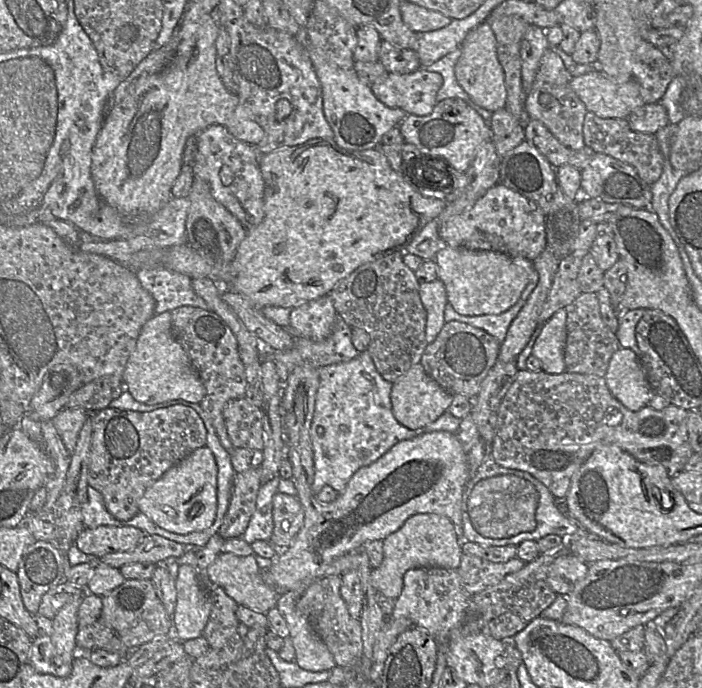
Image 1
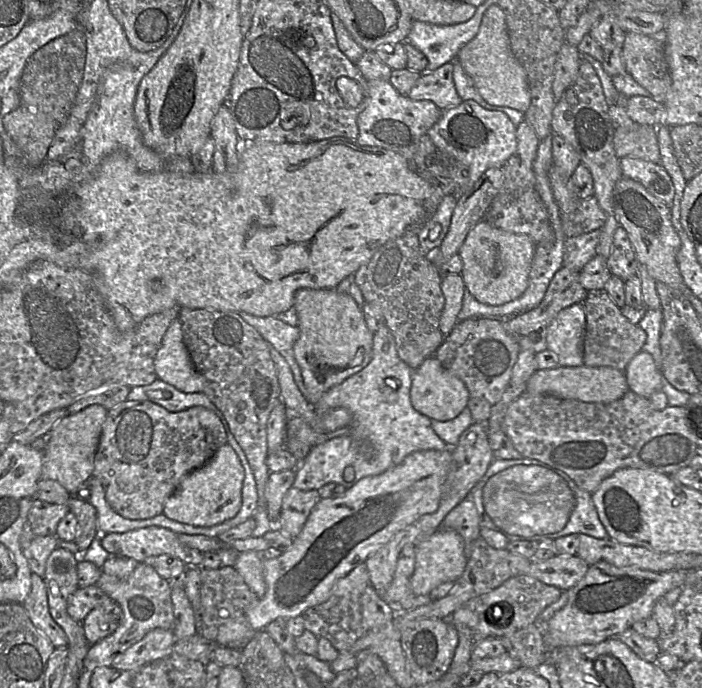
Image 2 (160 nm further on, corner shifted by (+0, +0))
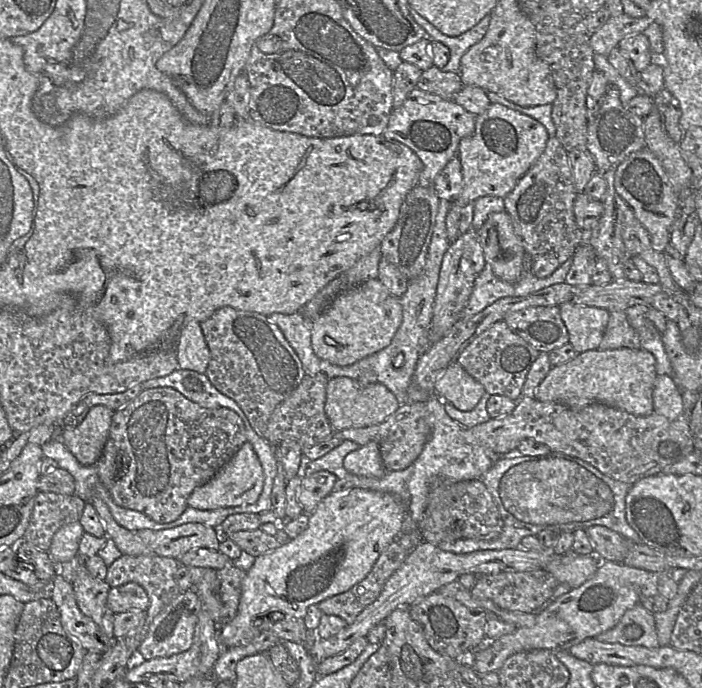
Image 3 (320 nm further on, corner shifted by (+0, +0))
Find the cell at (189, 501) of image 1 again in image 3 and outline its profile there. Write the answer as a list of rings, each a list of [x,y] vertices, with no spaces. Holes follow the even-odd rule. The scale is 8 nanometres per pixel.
[[[245,442],[237,453],[225,463],[205,484],[197,487],[187,500],[188,507],[215,510],[255,503],[263,489],[264,472],[251,443]]]

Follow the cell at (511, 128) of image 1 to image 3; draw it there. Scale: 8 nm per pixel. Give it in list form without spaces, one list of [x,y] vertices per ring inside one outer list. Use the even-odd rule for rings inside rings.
[[[549,136],[543,154],[503,198],[505,212],[510,215],[525,252],[531,258],[531,272],[538,278],[548,277],[571,258],[586,237],[573,214],[577,193],[568,152],[556,137]]]

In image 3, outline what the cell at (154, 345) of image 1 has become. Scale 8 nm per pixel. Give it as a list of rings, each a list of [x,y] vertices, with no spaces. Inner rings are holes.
[[[189,322],[181,331],[176,347],[178,368],[204,374],[210,351],[199,322]]]

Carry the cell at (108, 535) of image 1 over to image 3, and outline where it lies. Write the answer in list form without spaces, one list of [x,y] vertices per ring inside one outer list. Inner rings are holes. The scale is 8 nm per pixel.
[[[196,522],[157,531],[144,529],[136,533],[152,553],[171,558],[179,558],[200,547],[218,551],[223,539],[219,529]]]

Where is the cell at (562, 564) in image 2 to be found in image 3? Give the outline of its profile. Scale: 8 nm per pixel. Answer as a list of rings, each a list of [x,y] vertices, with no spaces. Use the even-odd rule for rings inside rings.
[[[421,541],[410,552],[402,565],[386,581],[379,597],[367,606],[355,621],[342,629],[338,634],[319,639],[312,634],[313,643],[308,652],[315,663],[344,652],[353,642],[361,637],[367,637],[369,632],[380,622],[383,622],[394,610],[409,607],[421,598],[438,591],[468,573],[475,575],[498,574],[501,572],[521,572],[534,569],[546,569],[552,558],[552,551],[539,552],[524,548],[507,548],[498,550],[479,550],[471,553],[456,554],[441,550],[431,542]]]

